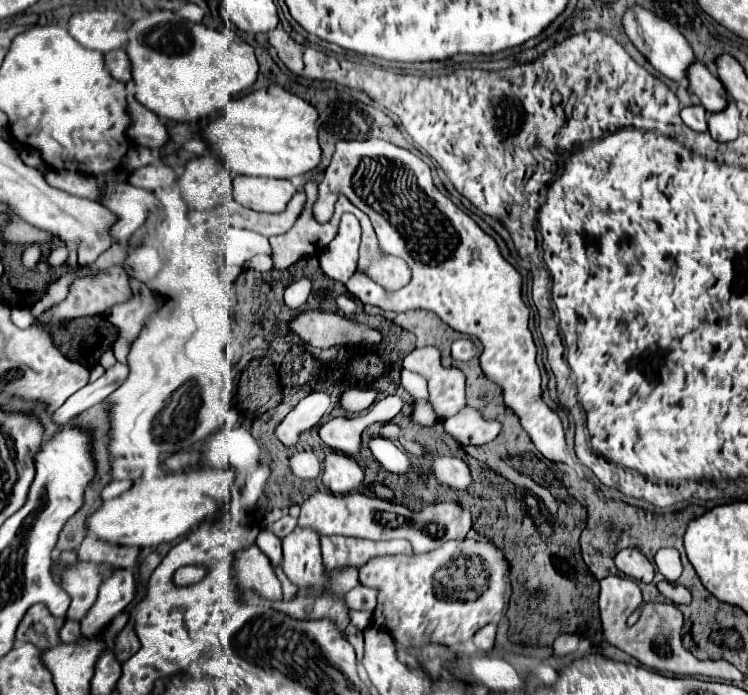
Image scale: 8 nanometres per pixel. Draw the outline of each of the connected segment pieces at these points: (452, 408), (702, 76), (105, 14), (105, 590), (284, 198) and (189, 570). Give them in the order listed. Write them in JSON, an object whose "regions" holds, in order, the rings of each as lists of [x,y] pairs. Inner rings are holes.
{"regions":[[[[415,348],[409,356],[405,356],[403,368],[421,374],[429,382],[431,404],[439,420],[455,416],[466,406],[463,372],[457,368],[443,368],[441,354],[437,348]]],[[[695,62],[689,70],[689,84],[695,92],[695,96],[701,100],[703,108],[707,112],[721,112],[729,104],[725,86],[719,78],[715,78],[701,62]]],[[[113,10],[79,12],[69,20],[69,34],[89,50],[117,50],[127,40],[129,20]]],[[[115,570],[109,578],[103,580],[99,588],[99,600],[96,611],[89,611],[81,620],[81,633],[86,638],[95,635],[113,620],[135,596],[135,578],[131,570]]],[[[235,176],[233,178],[233,196],[235,200],[255,212],[279,212],[285,210],[287,202],[295,194],[295,186],[289,180],[273,178],[253,178],[253,176]]],[[[181,566],[173,574],[173,584],[175,586],[191,586],[195,582],[201,582],[207,576],[207,572],[209,570],[205,566]]]]}

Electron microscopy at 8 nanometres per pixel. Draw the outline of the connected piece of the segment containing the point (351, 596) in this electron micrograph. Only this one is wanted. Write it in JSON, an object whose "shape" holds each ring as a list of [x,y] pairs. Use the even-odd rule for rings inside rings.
{"shape":[[[355,586],[353,590],[349,590],[345,594],[345,602],[351,610],[367,610],[367,612],[373,612],[375,608],[375,590],[371,588],[365,588],[365,586]]]}

